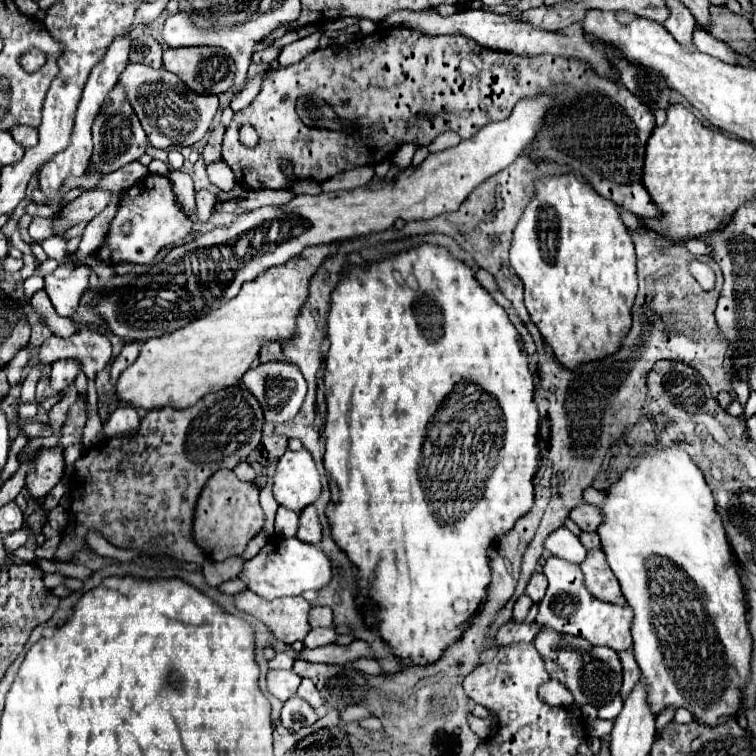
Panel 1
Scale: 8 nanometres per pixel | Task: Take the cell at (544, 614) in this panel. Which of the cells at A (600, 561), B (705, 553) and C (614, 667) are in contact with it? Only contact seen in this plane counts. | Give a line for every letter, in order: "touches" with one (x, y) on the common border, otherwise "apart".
A: touches (594, 594)
B: touches (630, 625)
C: touches (581, 637)

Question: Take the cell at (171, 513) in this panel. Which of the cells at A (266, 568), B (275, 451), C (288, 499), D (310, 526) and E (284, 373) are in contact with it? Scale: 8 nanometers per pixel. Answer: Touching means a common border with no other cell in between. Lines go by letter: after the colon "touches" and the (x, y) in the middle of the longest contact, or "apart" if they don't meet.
A: apart
B: touches (256, 446)
C: apart
D: apart
E: touches (255, 398)

